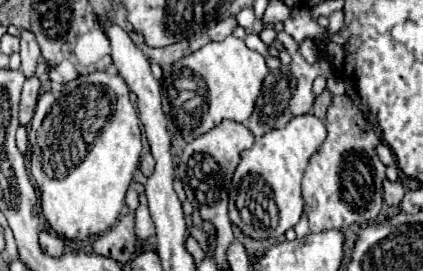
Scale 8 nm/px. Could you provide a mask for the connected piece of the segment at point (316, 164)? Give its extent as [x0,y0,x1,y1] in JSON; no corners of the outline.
[302,94,386,234]

